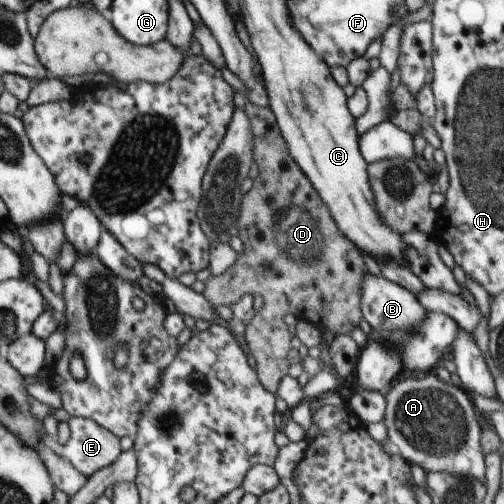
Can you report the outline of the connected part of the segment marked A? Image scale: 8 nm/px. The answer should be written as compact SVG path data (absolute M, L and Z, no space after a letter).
M425 373L424 378L406 378L393 383L384 395L386 410L383 423L387 428L387 438L394 442L400 455L411 464L421 466L426 473L448 473L466 477L486 484L484 477L484 457L481 447L482 426L478 420L478 411L472 402L470 392L463 386L447 384L438 375Z

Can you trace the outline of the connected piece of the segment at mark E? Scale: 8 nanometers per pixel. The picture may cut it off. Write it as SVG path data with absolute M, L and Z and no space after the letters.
M70 417L67 422L71 434L66 445L59 444L56 438L45 433L43 422L40 420L38 427L40 430L42 428L42 432L40 432L41 441L54 453L66 457L76 467L76 470L87 479L95 472L110 466L120 456L122 452L122 449L120 449L120 439L112 431L84 417Z

